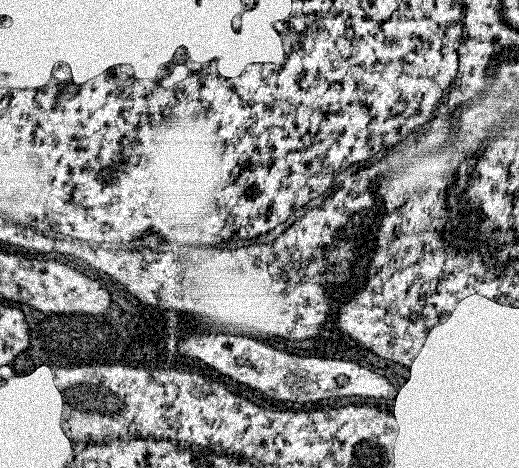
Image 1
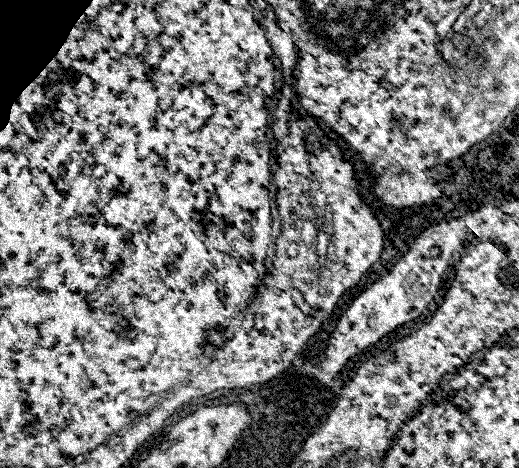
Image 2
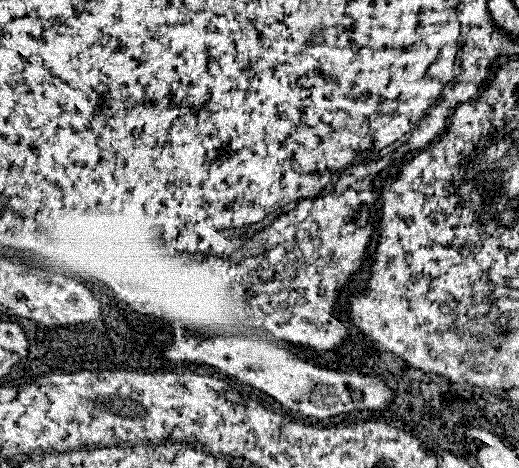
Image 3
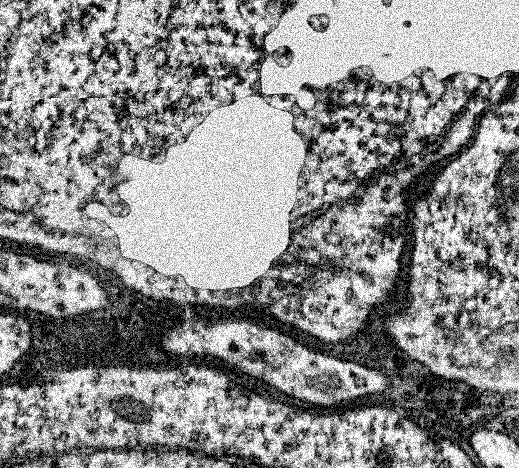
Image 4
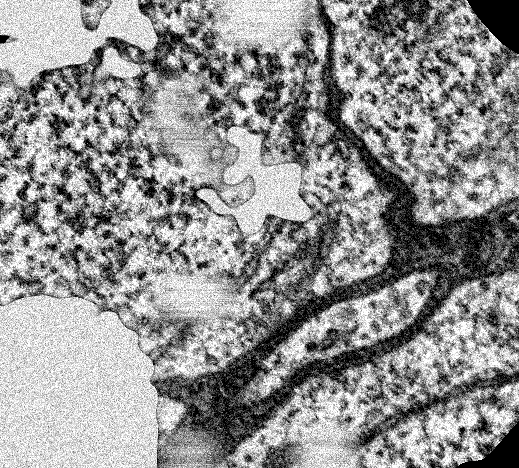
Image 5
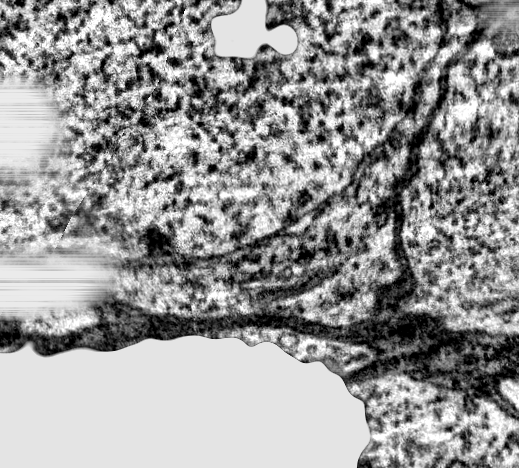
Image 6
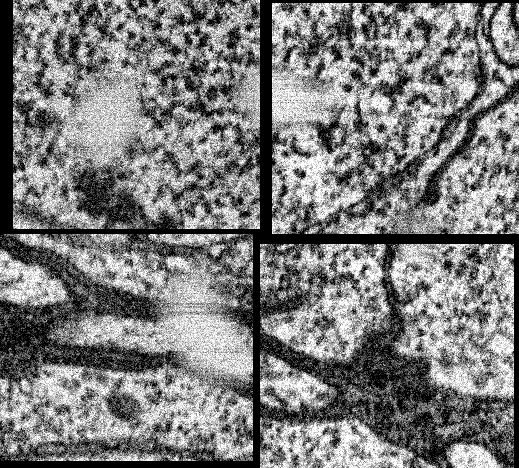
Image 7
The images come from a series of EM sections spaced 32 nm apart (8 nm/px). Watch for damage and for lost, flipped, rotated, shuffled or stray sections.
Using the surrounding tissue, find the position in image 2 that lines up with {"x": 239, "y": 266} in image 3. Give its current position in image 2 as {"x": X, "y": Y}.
{"x": 283, "y": 273}

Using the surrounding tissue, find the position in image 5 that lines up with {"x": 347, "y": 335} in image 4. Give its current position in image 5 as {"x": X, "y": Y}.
{"x": 380, "y": 258}

